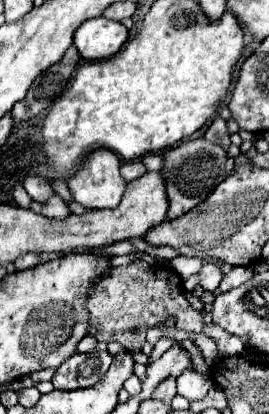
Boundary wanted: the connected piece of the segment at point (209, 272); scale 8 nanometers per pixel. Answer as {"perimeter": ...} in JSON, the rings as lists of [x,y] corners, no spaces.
{"perimeter":[[[205,264],[201,270],[199,270],[199,280],[201,280],[201,286],[203,290],[209,290],[209,292],[215,292],[219,282],[221,282],[221,272],[215,264]]]}

